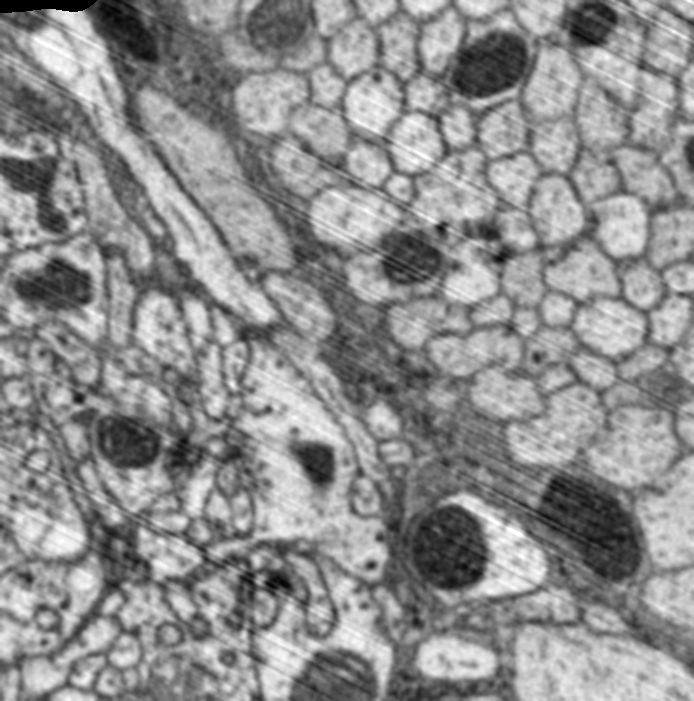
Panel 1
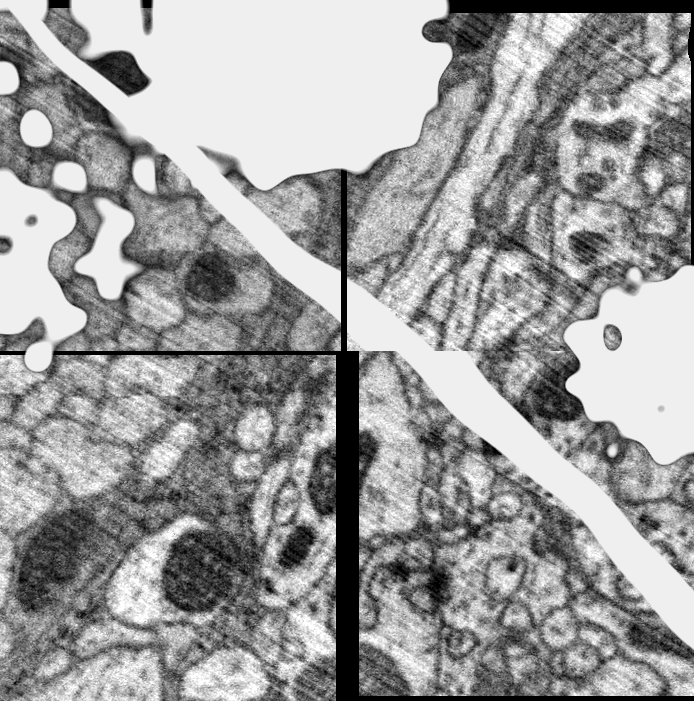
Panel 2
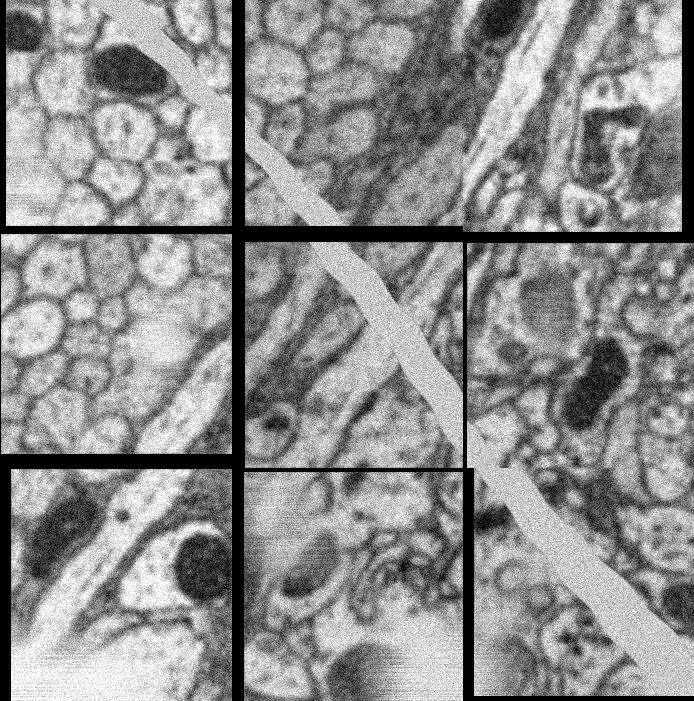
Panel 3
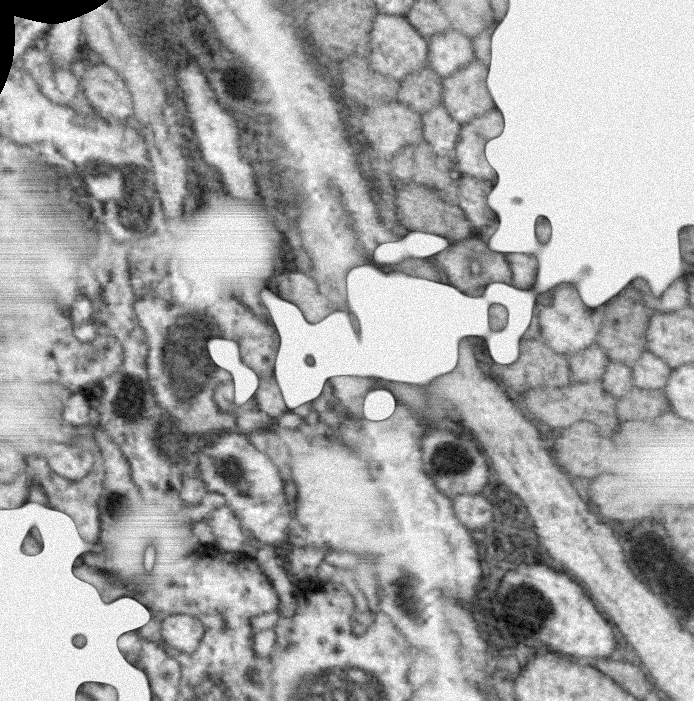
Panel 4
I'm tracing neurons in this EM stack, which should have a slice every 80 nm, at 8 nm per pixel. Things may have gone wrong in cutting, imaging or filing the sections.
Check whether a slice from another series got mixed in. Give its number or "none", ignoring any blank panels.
none

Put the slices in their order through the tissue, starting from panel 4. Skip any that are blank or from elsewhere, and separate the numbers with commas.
4, 3, 2, 1

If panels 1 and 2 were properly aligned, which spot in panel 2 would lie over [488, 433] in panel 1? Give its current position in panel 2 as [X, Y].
[157, 457]

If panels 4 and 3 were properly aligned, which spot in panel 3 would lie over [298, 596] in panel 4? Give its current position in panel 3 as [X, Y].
[425, 572]

